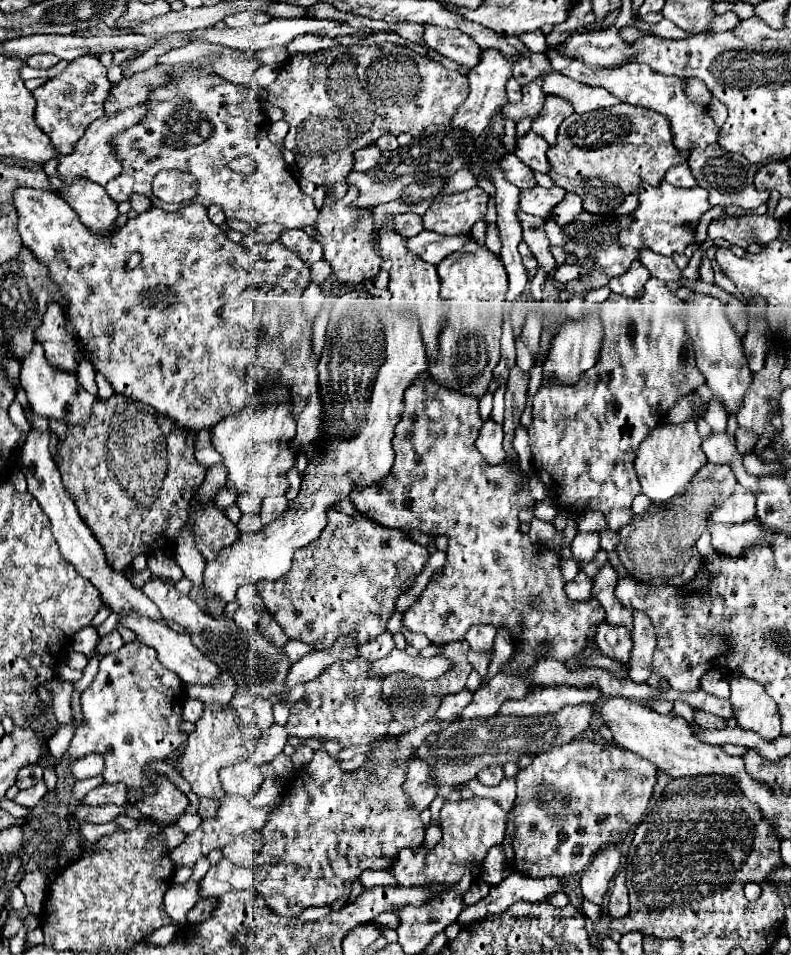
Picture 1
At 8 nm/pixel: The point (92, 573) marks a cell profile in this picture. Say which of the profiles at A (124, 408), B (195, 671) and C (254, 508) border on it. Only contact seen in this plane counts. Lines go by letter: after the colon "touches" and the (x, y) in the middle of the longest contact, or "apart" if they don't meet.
A: touches (83, 520)
B: touches (142, 614)
C: apart

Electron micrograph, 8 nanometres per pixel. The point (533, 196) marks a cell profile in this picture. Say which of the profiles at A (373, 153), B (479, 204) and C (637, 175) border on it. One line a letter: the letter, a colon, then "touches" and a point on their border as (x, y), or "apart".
A: apart
B: apart
C: touches (561, 187)

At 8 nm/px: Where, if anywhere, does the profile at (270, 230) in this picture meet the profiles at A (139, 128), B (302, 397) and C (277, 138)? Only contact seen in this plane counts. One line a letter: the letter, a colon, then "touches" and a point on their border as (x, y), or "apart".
A: touches (269, 222)
B: touches (258, 242)
C: apart

